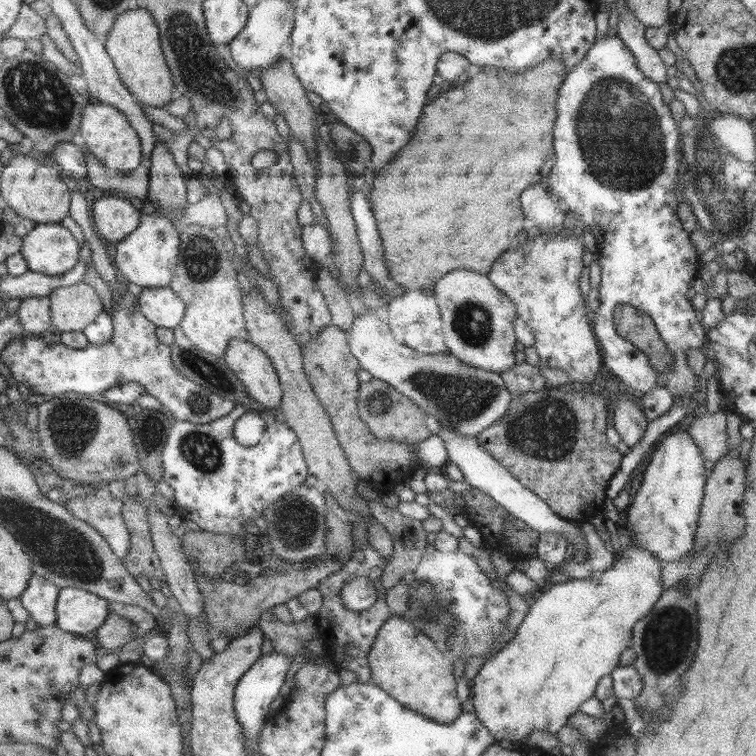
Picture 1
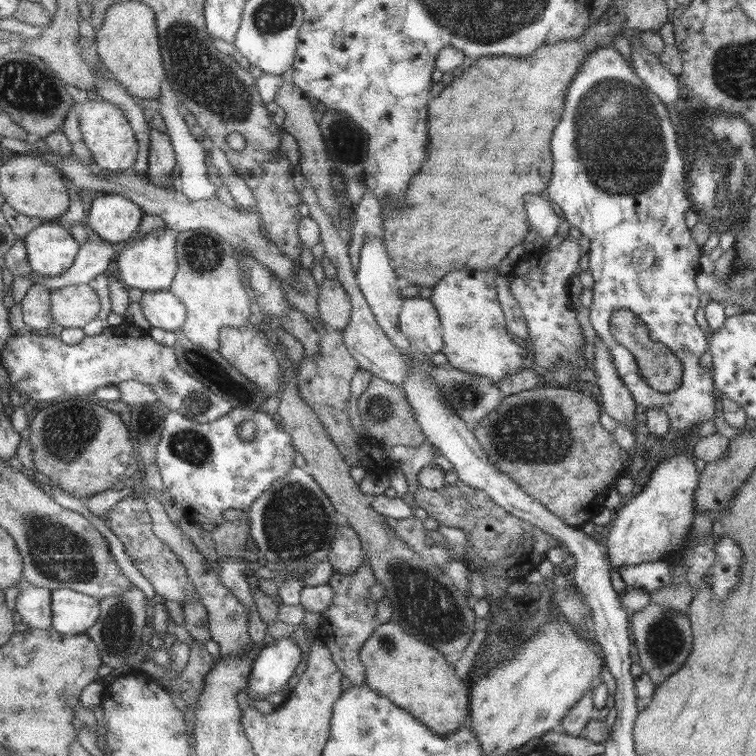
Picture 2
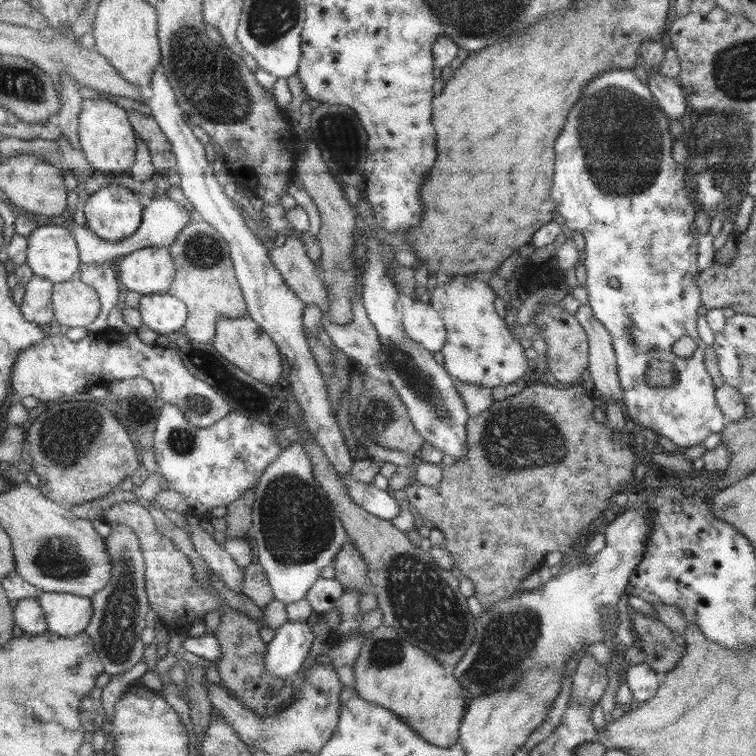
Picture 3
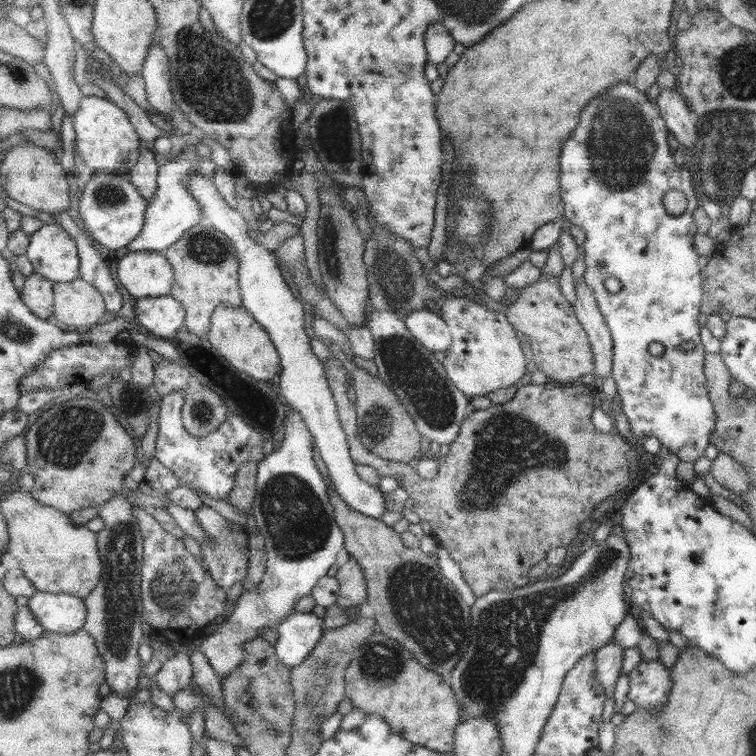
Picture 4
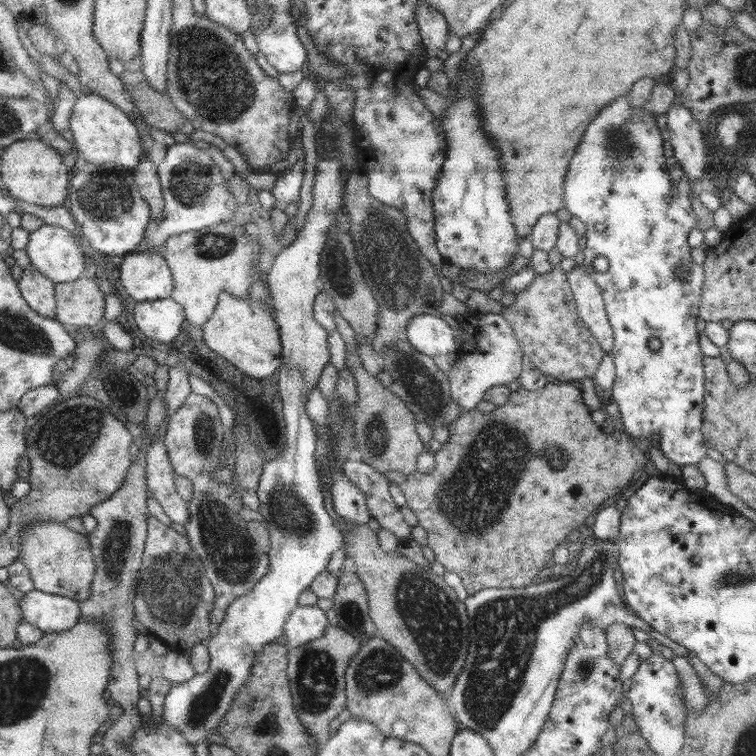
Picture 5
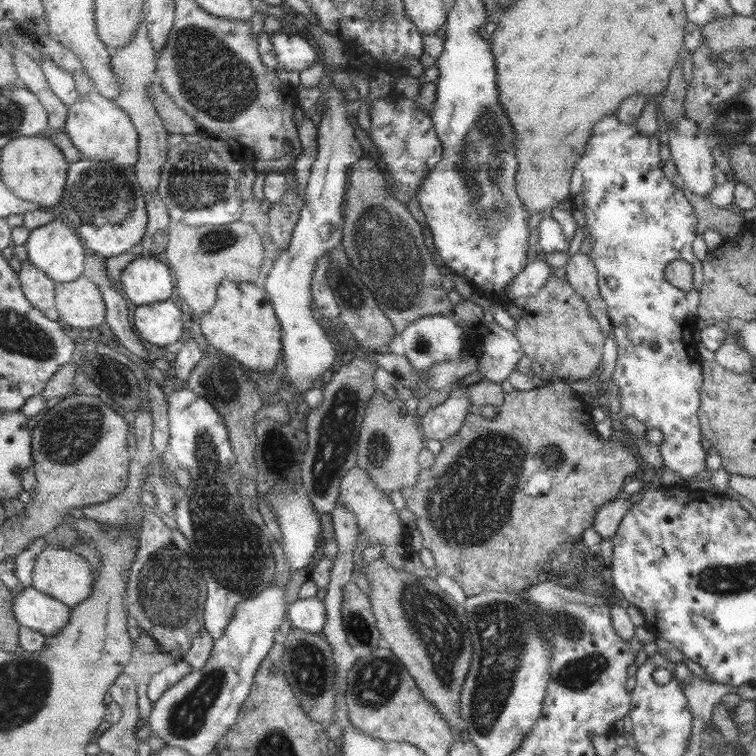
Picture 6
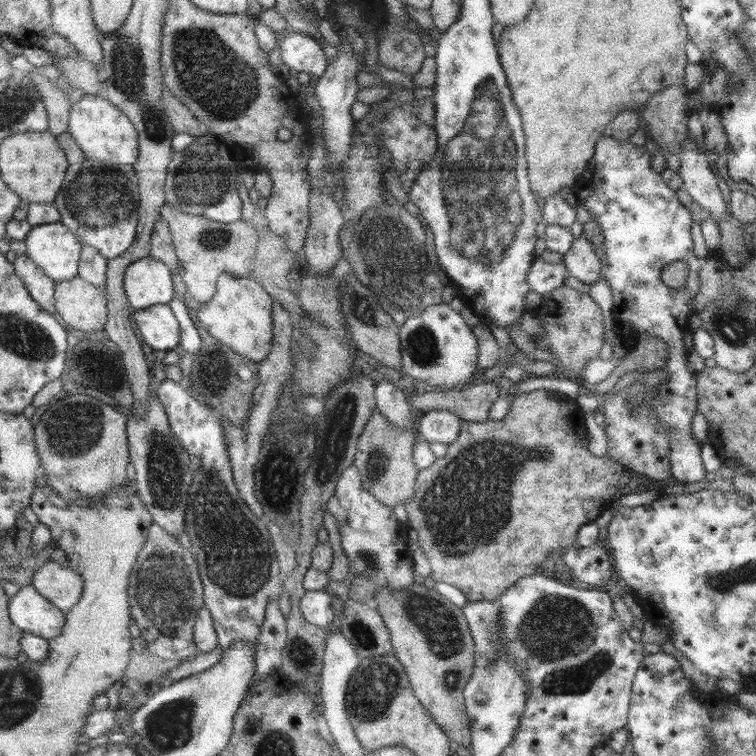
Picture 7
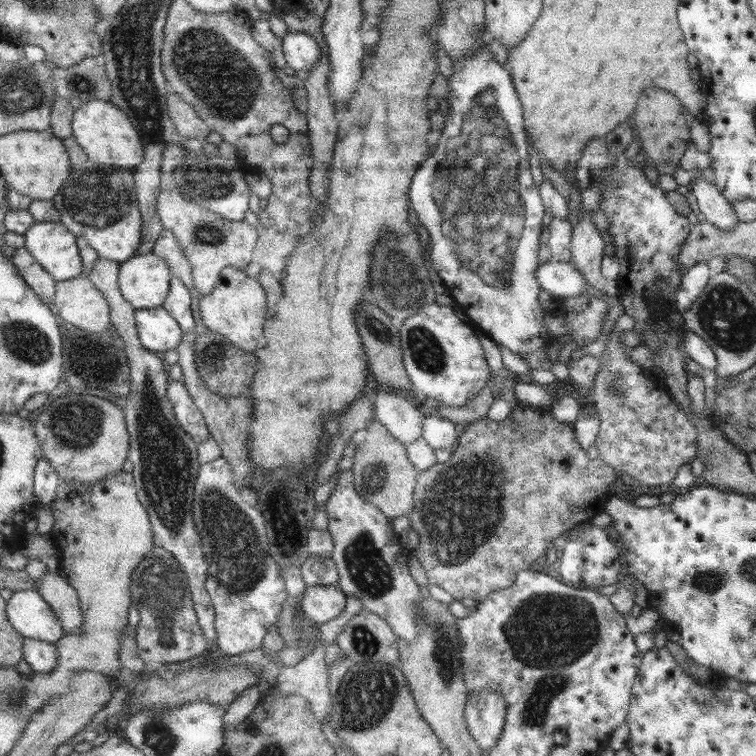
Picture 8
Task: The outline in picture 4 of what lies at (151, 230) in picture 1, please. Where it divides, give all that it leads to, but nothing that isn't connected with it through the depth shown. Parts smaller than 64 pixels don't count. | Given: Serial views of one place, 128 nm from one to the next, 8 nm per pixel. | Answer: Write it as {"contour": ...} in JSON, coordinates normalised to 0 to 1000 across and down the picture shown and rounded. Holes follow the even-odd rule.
{"contour":[[[164,333],[151,348],[152,364],[175,393],[183,396],[226,389],[231,362],[217,333]]]}

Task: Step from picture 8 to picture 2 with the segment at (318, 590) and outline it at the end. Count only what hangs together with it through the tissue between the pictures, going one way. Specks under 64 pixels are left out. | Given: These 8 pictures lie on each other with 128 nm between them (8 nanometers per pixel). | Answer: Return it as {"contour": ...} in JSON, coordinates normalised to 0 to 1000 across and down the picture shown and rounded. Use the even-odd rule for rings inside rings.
{"contour":[[[385,844],[364,847],[344,864],[336,876],[329,898],[328,921],[351,926],[382,905],[398,878],[398,857]]]}

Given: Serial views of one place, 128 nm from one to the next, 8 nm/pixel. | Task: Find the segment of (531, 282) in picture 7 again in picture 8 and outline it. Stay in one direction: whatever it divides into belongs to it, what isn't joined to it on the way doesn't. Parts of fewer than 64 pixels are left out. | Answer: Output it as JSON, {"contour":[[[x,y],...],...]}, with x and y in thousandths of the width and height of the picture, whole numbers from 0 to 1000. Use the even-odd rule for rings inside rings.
{"contour":[[[726,344],[710,354],[713,381],[733,394],[774,389],[776,373],[754,347]]]}

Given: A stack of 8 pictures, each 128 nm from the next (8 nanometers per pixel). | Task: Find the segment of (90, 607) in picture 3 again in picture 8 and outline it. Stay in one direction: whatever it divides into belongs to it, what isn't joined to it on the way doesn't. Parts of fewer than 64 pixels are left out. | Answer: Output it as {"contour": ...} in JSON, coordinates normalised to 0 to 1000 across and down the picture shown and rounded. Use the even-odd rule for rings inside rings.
{"contour":[[[46,780],[20,783],[11,794],[9,812],[15,825],[33,844],[75,851],[85,841],[77,812]]]}

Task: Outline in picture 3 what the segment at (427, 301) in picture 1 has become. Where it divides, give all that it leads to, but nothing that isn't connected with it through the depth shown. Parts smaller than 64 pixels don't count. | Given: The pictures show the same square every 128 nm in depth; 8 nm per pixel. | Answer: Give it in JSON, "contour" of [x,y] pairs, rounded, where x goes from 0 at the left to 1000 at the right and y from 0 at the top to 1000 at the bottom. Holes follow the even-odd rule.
{"contour":[[[565,394],[537,401],[534,433],[544,447],[570,466],[581,466],[591,455],[589,425]]]}

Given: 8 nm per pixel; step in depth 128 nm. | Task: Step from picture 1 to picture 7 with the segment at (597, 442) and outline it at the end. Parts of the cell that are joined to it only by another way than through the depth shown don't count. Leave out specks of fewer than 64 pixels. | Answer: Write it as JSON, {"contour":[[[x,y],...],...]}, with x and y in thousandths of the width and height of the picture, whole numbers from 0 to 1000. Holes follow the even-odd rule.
{"contour":[[[734,517],[680,519],[665,553],[614,557],[611,570],[594,589],[591,602],[578,607],[570,619],[556,623],[549,657],[538,663],[536,675],[540,697],[553,705],[553,720],[569,743],[570,765],[575,771],[599,774],[610,780],[619,796],[656,795],[671,778],[702,762],[721,741],[724,730],[743,730],[757,724],[766,696],[784,690],[806,671],[825,619],[800,599],[786,603],[779,598],[771,548],[759,528]],[[716,632],[718,640],[726,640],[726,651],[721,653],[718,648],[718,656],[713,659]]]}

